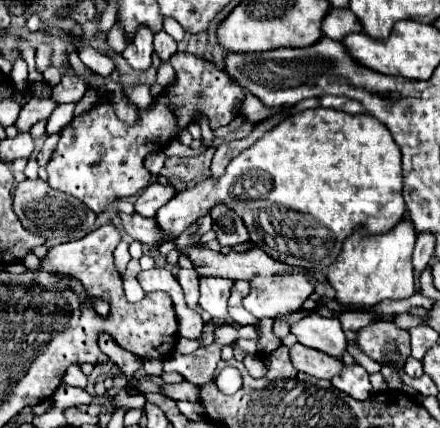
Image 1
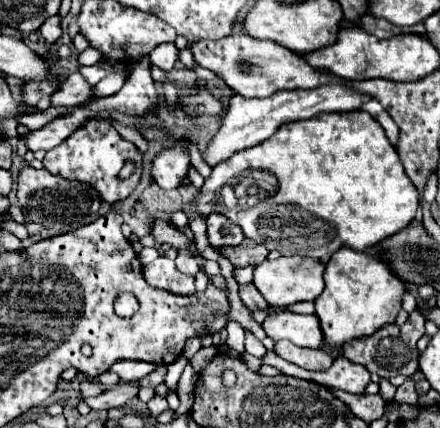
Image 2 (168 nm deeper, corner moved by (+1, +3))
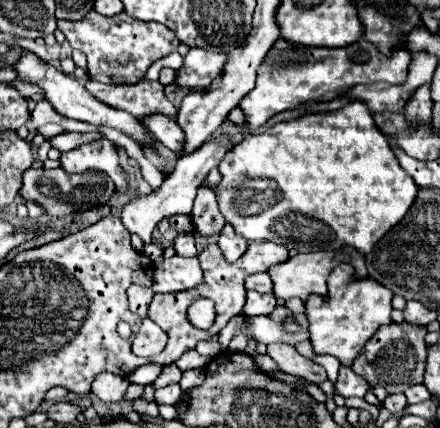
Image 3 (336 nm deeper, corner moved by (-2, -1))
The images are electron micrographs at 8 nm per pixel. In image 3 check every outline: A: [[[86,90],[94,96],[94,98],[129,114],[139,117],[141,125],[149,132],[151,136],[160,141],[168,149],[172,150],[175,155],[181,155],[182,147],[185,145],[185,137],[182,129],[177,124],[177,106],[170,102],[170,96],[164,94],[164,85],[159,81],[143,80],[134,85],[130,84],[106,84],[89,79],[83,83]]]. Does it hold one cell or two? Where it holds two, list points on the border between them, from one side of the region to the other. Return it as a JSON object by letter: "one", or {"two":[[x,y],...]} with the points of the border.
{"A":{"two":[[139,118],[158,112],[176,119]]}}

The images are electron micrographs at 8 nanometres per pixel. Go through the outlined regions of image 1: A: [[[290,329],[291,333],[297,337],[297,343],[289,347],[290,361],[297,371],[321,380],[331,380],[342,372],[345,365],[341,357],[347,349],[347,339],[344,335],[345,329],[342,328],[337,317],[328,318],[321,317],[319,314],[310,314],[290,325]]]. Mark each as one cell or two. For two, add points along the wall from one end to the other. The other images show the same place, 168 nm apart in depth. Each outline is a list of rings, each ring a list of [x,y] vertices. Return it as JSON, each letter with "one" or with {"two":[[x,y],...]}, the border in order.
{"A":{"two":[[297,342],[319,350],[340,359]]}}

